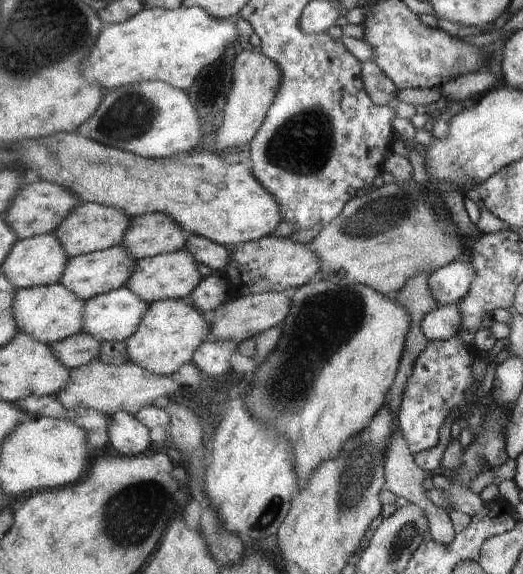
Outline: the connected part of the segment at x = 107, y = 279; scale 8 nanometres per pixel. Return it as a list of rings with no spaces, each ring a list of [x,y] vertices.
[[[123,246],[109,247],[102,251],[79,255],[69,259],[65,266],[64,275],[59,284],[64,284],[75,296],[87,301],[96,296],[119,290],[126,286],[133,268],[137,266],[136,259],[130,256]]]

